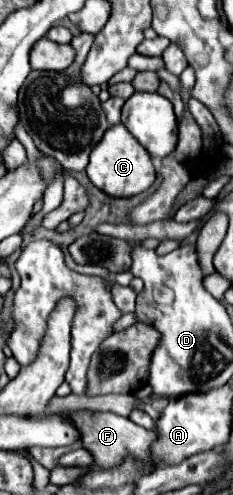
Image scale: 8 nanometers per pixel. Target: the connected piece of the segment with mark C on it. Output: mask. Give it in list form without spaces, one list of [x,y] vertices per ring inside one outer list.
[[[122,124],[110,126],[106,130],[100,144],[96,144],[96,148],[92,150],[90,162],[86,166],[86,174],[96,188],[100,188],[106,194],[116,196],[116,198],[128,198],[128,196],[140,194],[140,192],[148,190],[156,180],[156,172],[154,172],[150,154],[146,152],[144,146],[138,144],[138,140]]]

